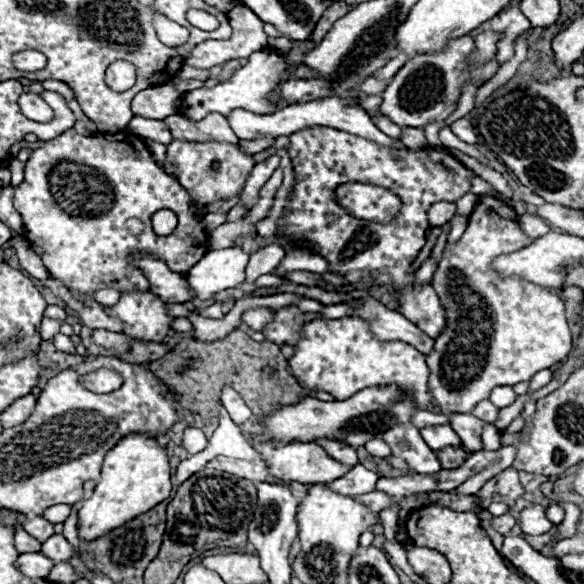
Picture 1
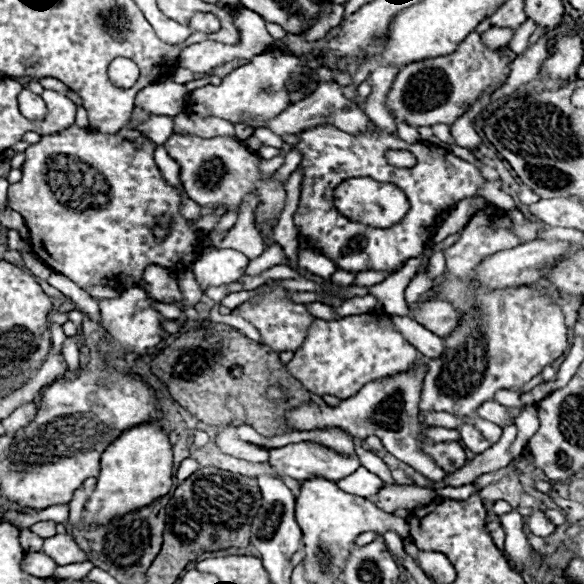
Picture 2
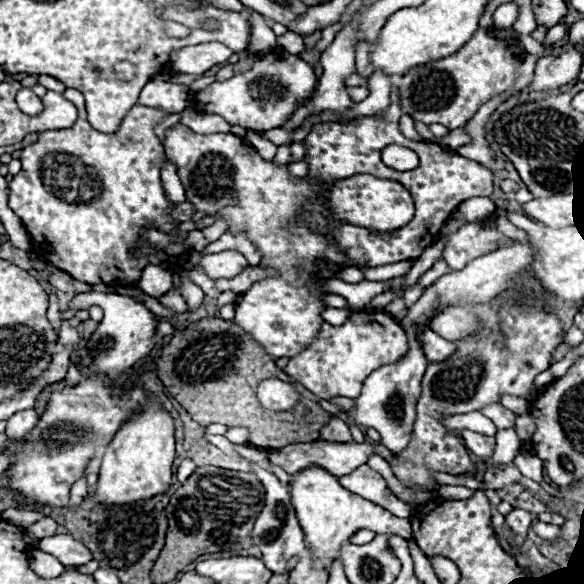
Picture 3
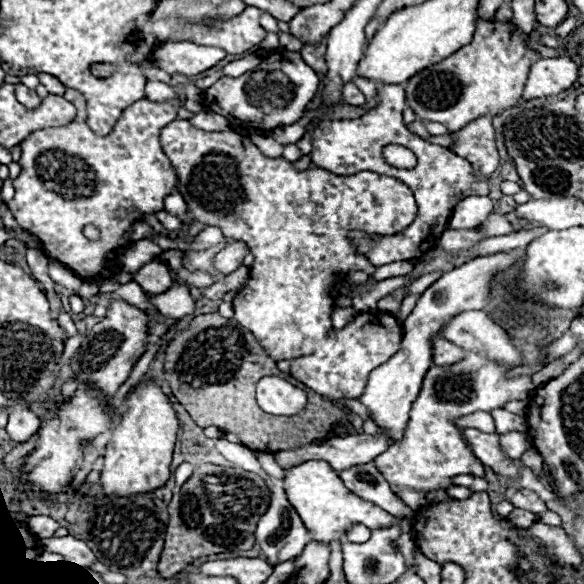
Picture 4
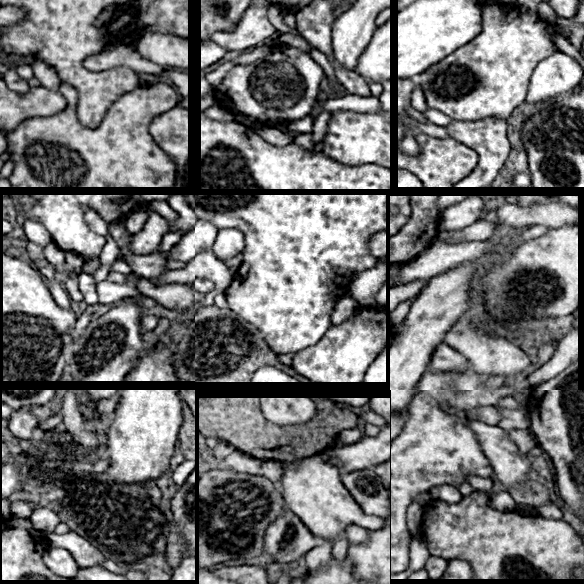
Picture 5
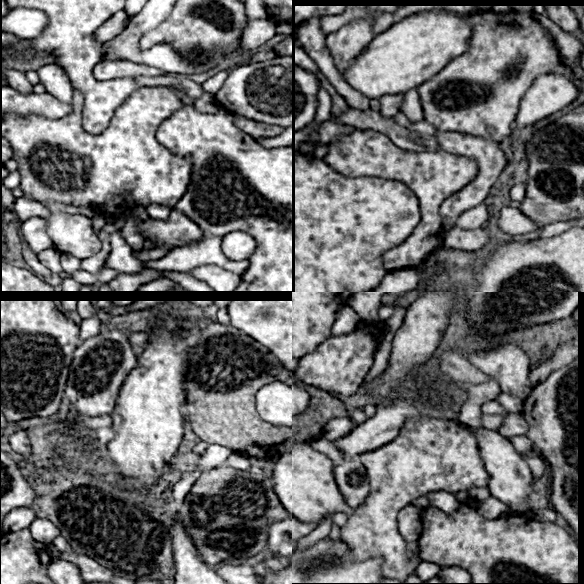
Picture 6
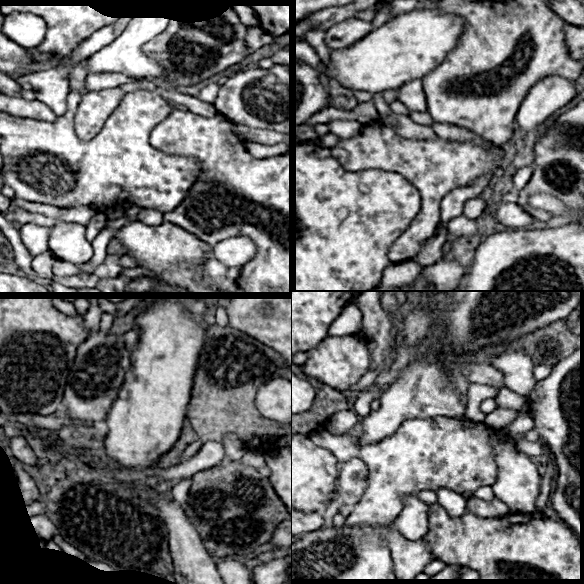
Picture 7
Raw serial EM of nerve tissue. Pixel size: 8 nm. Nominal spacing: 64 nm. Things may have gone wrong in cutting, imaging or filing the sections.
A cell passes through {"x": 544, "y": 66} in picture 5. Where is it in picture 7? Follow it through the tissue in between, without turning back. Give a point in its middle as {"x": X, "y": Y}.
{"x": 551, "y": 93}

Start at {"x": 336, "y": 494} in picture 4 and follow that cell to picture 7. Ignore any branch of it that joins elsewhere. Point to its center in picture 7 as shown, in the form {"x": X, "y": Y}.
{"x": 306, "y": 475}

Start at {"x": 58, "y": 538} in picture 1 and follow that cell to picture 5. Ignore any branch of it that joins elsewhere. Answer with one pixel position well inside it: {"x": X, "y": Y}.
{"x": 84, "y": 555}

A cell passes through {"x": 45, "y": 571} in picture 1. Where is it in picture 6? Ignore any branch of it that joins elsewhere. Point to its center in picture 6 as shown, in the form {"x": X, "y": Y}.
{"x": 65, "y": 574}

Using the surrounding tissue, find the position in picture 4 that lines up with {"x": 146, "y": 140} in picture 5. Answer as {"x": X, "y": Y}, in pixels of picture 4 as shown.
{"x": 153, "y": 148}

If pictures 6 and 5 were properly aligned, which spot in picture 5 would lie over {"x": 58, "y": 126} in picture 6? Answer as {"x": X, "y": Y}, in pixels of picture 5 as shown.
{"x": 49, "y": 120}

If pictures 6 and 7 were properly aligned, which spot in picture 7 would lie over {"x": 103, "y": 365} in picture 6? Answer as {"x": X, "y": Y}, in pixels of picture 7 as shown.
{"x": 102, "y": 363}

